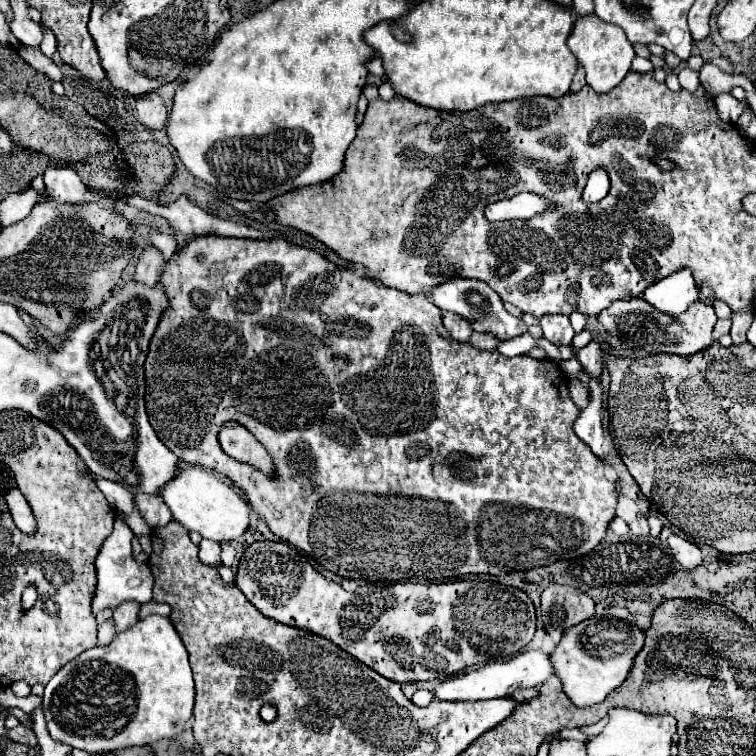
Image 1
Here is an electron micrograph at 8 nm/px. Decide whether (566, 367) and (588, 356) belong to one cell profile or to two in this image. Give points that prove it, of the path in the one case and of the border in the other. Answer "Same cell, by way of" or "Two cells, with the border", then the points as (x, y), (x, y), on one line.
Two cells, with the border (575, 357), (576, 360), (578, 360), (578, 362), (580, 362), (580, 364), (584, 367), (584, 370), (588, 372), (589, 375)

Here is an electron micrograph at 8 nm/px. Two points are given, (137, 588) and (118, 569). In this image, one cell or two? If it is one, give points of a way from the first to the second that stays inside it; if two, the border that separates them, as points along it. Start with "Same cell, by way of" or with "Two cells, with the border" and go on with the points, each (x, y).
Same cell, by way of (127, 592)

